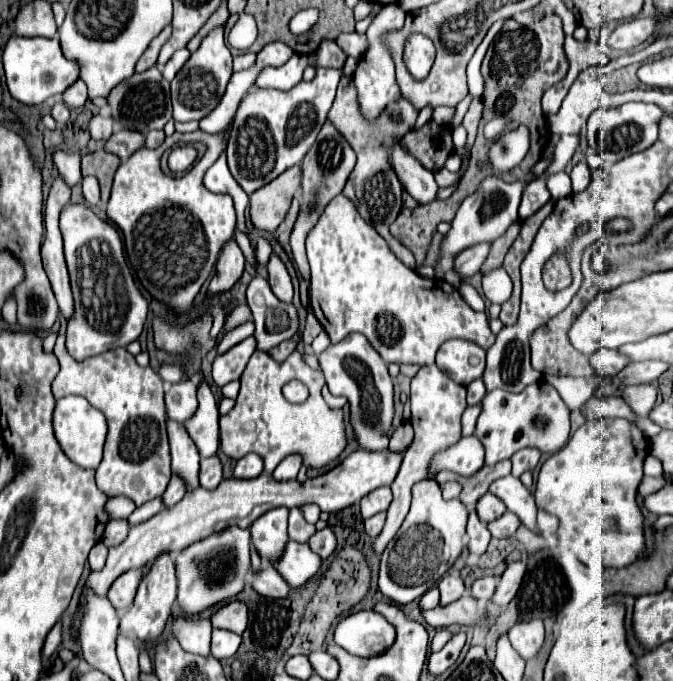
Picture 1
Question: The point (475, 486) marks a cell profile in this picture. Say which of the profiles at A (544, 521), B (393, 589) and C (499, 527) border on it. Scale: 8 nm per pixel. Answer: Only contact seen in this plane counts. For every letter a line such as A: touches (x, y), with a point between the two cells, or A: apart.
A: apart
B: touches (463, 503)
C: apart

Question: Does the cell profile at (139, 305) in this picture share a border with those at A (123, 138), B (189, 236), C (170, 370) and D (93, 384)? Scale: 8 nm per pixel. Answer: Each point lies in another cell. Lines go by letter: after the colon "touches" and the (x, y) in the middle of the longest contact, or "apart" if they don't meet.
A: apart
B: touches (122, 244)
C: apart
D: touches (92, 355)

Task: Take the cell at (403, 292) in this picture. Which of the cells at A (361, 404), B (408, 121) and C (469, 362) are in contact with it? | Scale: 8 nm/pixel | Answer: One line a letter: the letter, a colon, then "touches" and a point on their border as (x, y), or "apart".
A: touches (367, 341)
B: touches (376, 231)
C: touches (461, 339)

